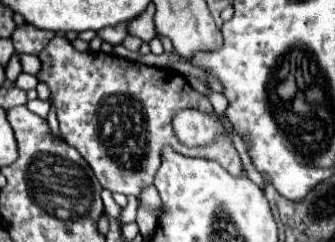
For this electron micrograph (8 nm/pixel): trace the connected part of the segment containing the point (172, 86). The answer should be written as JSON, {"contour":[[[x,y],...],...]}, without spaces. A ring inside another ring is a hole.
{"contour":[[[55,36],[45,46],[45,50],[39,54],[39,58],[41,58],[43,66],[41,66],[41,72],[37,74],[37,78],[51,88],[51,94],[53,94],[55,106],[57,106],[61,136],[65,138],[67,144],[71,144],[73,148],[77,148],[81,152],[81,156],[89,162],[89,166],[93,168],[97,180],[101,182],[101,186],[105,190],[119,192],[125,196],[135,196],[139,200],[139,194],[147,186],[153,186],[153,178],[161,166],[161,150],[165,146],[171,146],[171,148],[175,148],[175,152],[185,154],[185,156],[213,158],[221,166],[225,166],[229,170],[229,174],[245,176],[243,162],[241,162],[235,146],[229,140],[217,142],[211,148],[203,150],[203,148],[185,148],[175,138],[173,128],[171,128],[171,118],[175,116],[177,110],[181,110],[181,108],[199,108],[203,112],[213,110],[209,100],[201,92],[197,92],[185,80],[185,76],[181,76],[179,72],[145,66],[145,64],[137,64],[137,62],[127,62],[125,58],[119,58],[115,54],[77,52],[71,46],[71,42],[63,36]]]}

